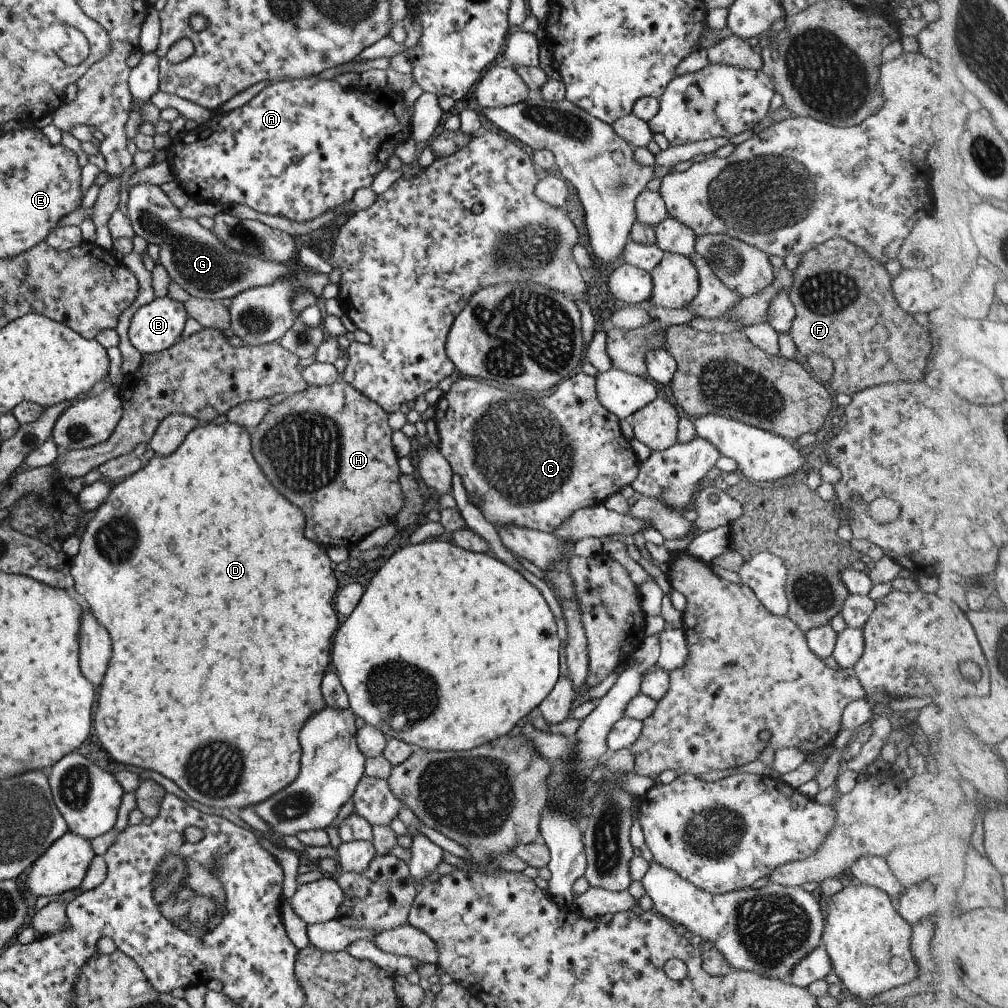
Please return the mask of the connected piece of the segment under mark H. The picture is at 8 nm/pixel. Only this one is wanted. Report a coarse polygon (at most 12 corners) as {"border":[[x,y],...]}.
{"border":[[337,380],[250,430],[305,538],[349,550],[402,507],[378,404]]}

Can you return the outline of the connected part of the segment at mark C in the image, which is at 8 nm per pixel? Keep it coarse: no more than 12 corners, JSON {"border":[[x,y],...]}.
{"border":[[579,373],[461,376],[438,451],[497,526],[553,534],[638,460]]}

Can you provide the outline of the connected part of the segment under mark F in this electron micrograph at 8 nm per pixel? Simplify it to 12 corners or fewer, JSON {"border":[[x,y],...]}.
{"border":[[843,238],[801,256],[796,352],[836,394],[931,377],[926,321]]}

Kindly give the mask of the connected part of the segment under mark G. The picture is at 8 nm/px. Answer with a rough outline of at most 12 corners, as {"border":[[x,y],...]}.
{"border":[[157,186],[128,188],[134,234],[190,297],[221,301],[293,272],[222,247]]}

